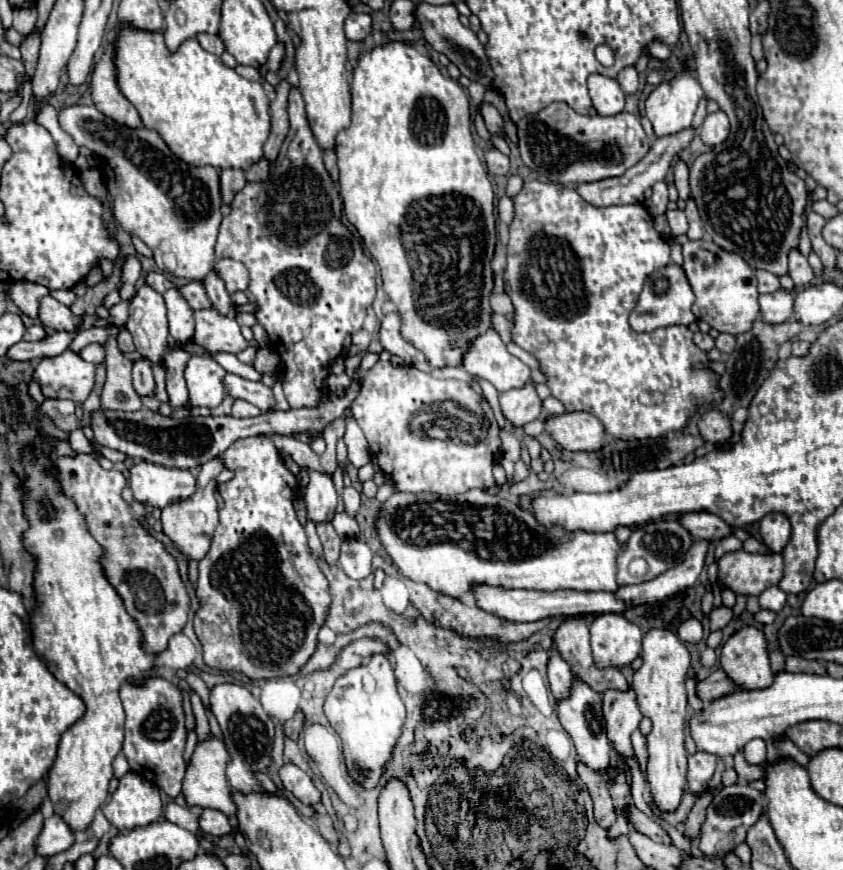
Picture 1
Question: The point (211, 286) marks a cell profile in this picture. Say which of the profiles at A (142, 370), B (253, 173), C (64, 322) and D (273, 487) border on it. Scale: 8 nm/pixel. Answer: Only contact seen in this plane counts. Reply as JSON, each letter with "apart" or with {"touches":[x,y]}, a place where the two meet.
{"A":"apart","B":"apart","C":"apart","D":"apart"}

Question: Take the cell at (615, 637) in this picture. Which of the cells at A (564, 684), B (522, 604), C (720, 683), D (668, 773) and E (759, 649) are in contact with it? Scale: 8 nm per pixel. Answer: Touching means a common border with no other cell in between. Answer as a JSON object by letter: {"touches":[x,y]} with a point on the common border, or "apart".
{"A":"apart","B":{"touches":[607,613]},"C":"apart","D":{"touches":[641,644]},"E":"apart"}

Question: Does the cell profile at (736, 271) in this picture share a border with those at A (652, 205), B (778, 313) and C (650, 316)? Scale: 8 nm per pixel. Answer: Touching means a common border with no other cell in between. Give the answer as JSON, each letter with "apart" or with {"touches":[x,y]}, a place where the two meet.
{"A":"apart","B":{"touches":[758,306]},"C":{"touches":[692,291]}}

